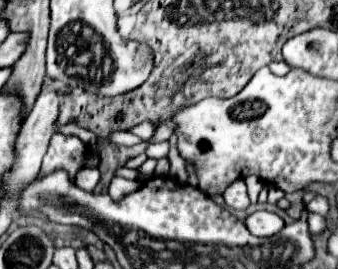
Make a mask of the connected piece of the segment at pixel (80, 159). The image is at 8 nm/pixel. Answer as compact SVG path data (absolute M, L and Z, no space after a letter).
M55 132L49 142L49 150L43 158L39 178L45 178L55 170L65 170L69 174L69 180L75 182L77 172L85 168L87 154L89 154L89 146L81 138Z

